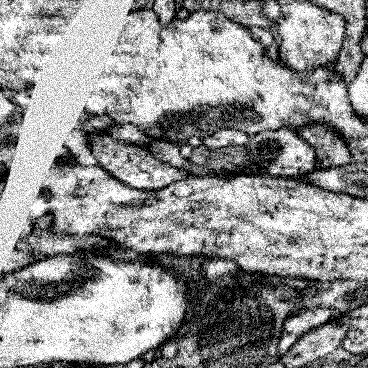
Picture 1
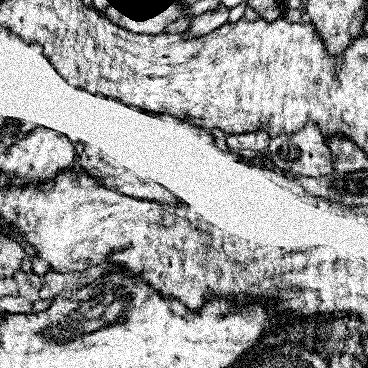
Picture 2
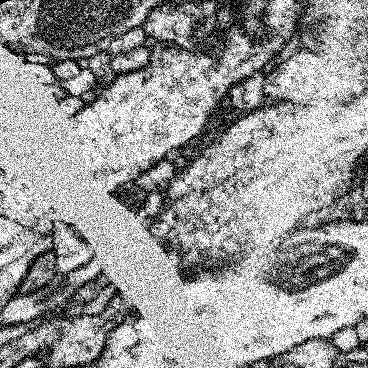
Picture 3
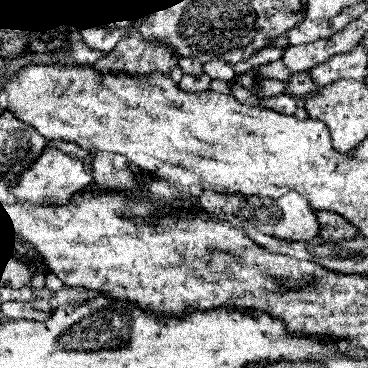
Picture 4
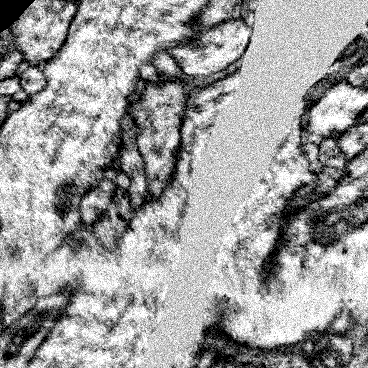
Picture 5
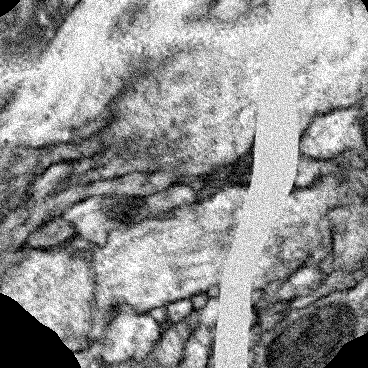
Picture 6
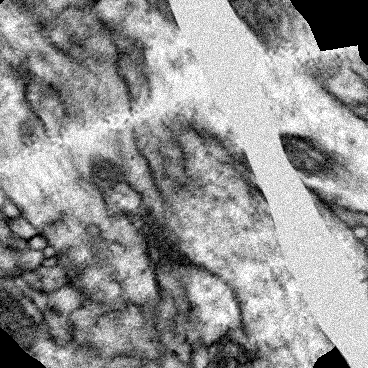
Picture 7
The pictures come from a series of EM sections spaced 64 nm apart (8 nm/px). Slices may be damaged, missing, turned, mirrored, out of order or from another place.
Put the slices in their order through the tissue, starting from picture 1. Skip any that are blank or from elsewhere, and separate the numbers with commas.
1, 5, 2, 4, 3, 6, 7

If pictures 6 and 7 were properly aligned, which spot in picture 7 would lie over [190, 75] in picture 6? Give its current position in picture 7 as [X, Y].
[257, 207]

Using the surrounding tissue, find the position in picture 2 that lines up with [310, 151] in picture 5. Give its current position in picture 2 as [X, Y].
[42, 259]

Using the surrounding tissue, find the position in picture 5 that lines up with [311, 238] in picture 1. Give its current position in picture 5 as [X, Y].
[110, 359]

